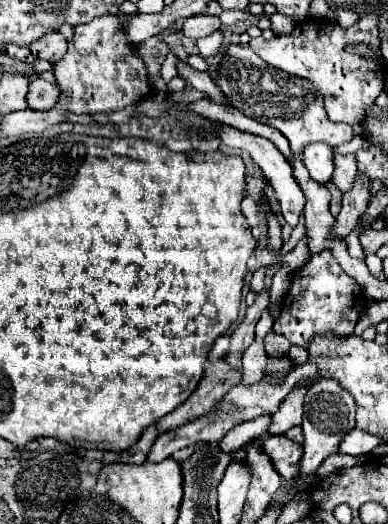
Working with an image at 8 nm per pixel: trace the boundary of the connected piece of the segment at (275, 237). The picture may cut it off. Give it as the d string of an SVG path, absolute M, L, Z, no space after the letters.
M267 207L267 223L269 223L269 247L273 251L281 249L281 221L277 215L271 213L271 207Z

